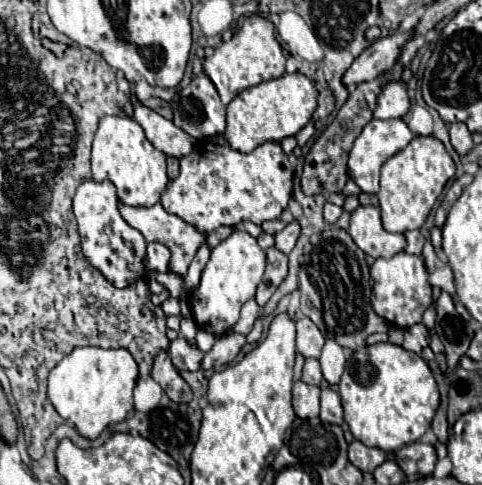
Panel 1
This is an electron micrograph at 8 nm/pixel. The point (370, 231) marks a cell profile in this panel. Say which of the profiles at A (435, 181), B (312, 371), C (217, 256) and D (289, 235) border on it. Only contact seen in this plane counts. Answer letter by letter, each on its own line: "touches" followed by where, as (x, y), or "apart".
A: touches (382, 223)
B: apart
C: apart
D: apart

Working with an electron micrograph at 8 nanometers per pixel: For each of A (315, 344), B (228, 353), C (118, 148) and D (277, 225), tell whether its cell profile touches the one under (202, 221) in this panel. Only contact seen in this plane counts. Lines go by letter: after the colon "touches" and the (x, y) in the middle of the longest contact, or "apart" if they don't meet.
A: apart
B: apart
C: touches (163, 191)
D: touches (273, 219)

